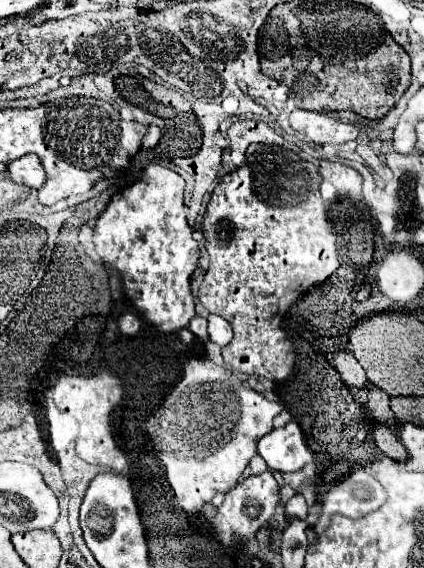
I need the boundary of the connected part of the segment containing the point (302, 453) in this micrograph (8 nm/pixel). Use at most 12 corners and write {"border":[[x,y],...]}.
{"border":[[297,422],[271,430],[257,448],[273,472],[313,460]]}

